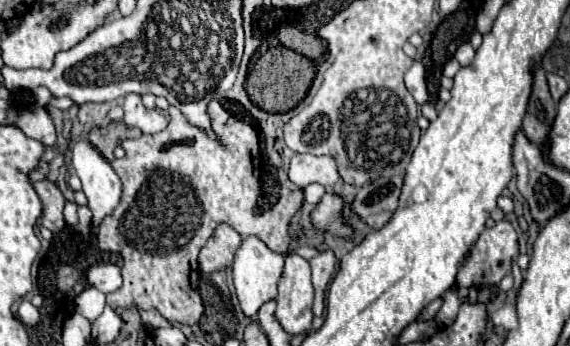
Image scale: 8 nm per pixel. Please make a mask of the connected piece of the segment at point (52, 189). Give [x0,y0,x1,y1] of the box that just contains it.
[33,181,65,233]

